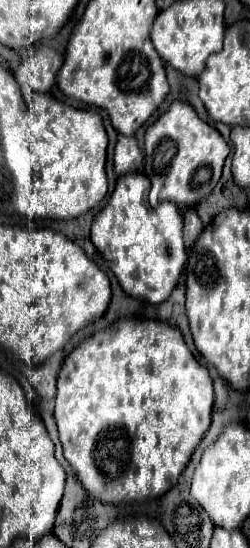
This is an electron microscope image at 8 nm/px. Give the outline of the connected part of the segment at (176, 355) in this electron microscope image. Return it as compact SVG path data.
M134 318L120 320L120 332L116 330L116 326L118 324L114 324L114 328L108 326L106 330L96 332L94 336L84 340L76 350L72 350L66 356L66 360L62 364L62 370L58 374L58 394L56 394L56 408L54 408L58 438L62 442L64 456L68 458L74 474L78 476L78 480L82 482L82 486L86 488L86 492L92 498L100 500L102 504L110 504L110 506L116 506L116 504L122 504L122 502L128 502L128 500L158 498L158 496L164 496L172 486L176 486L180 474L184 472L184 468L190 462L190 456L194 454L202 436L210 428L210 416L212 416L212 406L214 406L212 376L210 376L208 368L198 364L198 360L194 358L194 354L186 346L178 328L174 328L166 322L158 322L158 320L154 322L154 320L134 320Z

